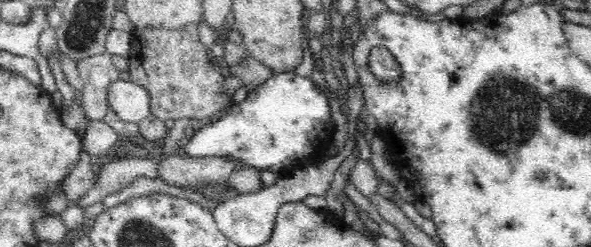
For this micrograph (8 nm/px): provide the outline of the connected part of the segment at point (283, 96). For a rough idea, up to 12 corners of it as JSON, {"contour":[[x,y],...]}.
{"contour":[[283,72],[178,155],[281,173],[327,155],[328,98]]}

